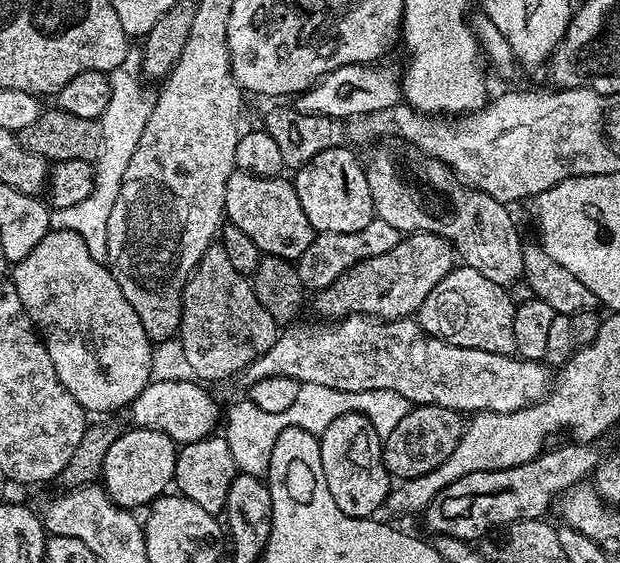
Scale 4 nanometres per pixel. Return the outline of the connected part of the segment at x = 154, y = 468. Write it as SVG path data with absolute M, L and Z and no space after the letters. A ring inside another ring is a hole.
M131 427L128 430L128 433L127 430L120 432L119 437L113 443L113 447L109 447L109 451L105 453L101 485L102 488L106 489L108 497L116 501L122 509L135 511L138 510L138 505L150 506L152 501L164 496L172 488L175 479L177 442L169 439L169 435L165 435L161 431L138 427Z

